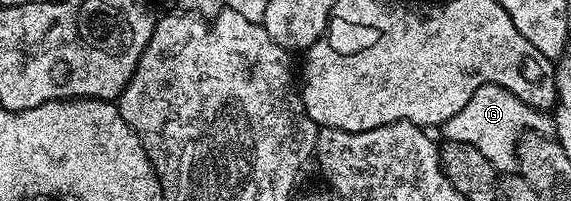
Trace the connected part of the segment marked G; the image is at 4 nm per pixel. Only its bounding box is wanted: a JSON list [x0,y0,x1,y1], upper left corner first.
[440,85,547,174]

